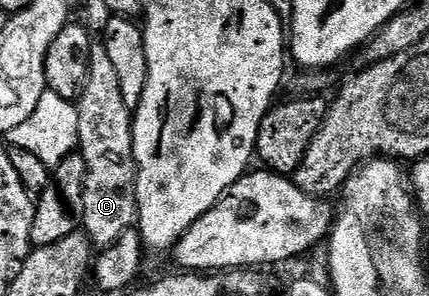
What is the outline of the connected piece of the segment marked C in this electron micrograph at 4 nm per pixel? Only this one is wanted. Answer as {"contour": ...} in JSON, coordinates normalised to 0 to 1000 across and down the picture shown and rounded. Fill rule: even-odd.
{"contour":[[[219,149],[210,159],[210,226],[205,270],[191,301],[189,331],[179,334],[182,361],[182,486],[179,503],[200,557],[200,632],[196,635],[196,716],[189,774],[221,834],[245,838],[270,824],[284,791],[296,787],[322,747],[322,564],[312,554],[312,416],[308,375],[289,351],[280,311],[280,257],[252,193],[247,159]]]}

